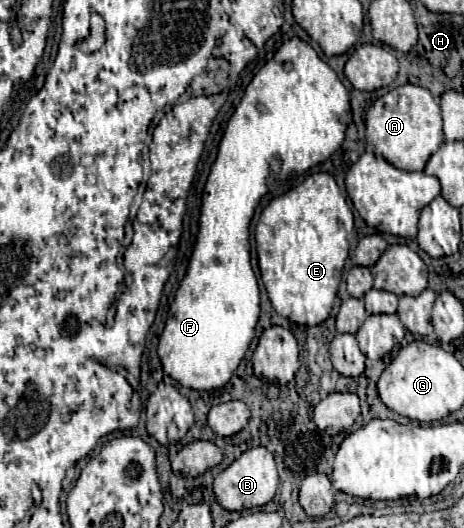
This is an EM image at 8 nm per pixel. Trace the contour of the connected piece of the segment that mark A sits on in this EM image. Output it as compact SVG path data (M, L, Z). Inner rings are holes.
M401 85L389 93L385 93L381 99L377 99L371 109L367 111L365 117L365 137L367 141L375 147L375 153L381 155L383 159L387 159L393 167L401 169L401 171L423 171L427 159L439 149L439 145L445 141L443 137L443 125L441 125L441 109L437 105L437 101L433 99L433 95L419 87L419 85Z

